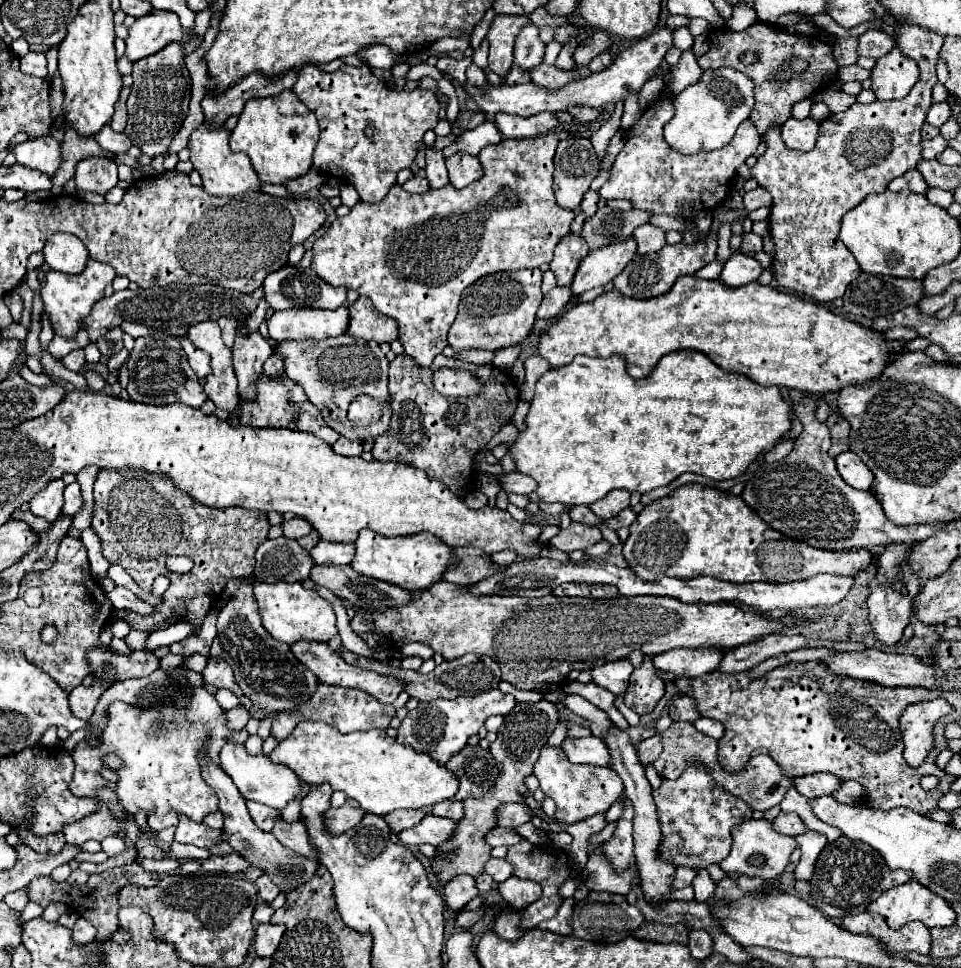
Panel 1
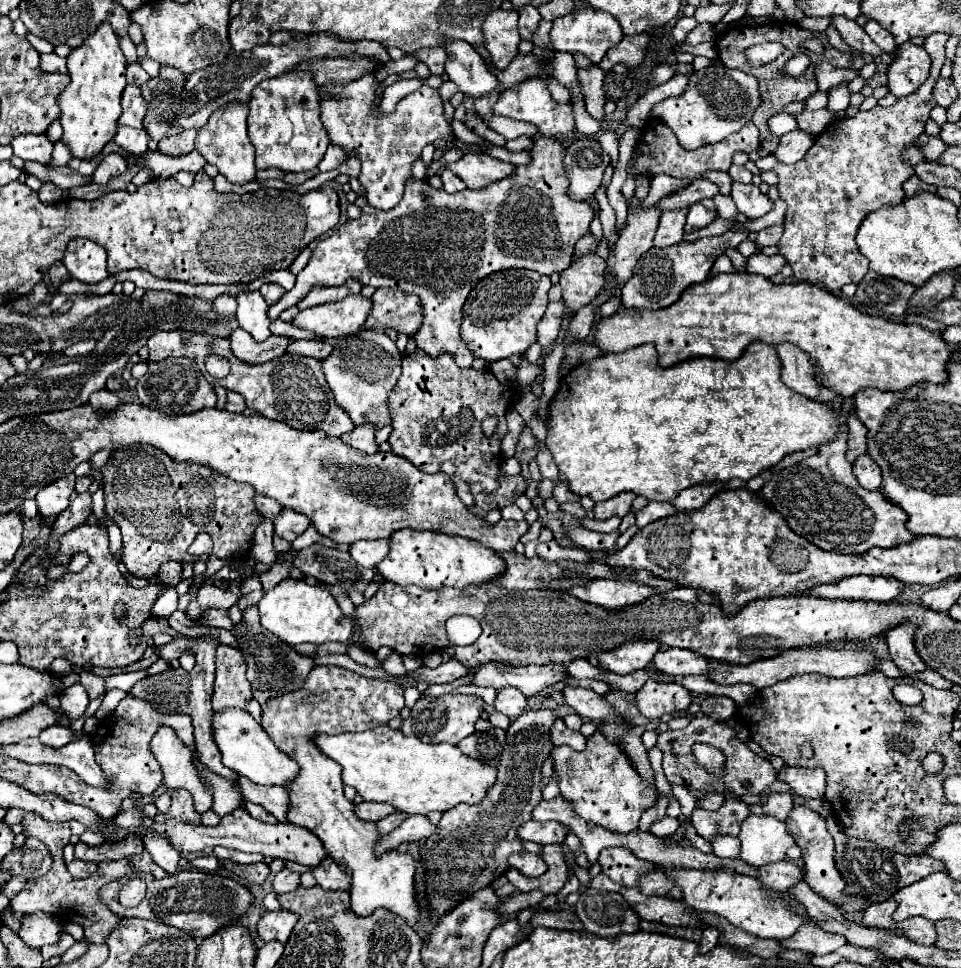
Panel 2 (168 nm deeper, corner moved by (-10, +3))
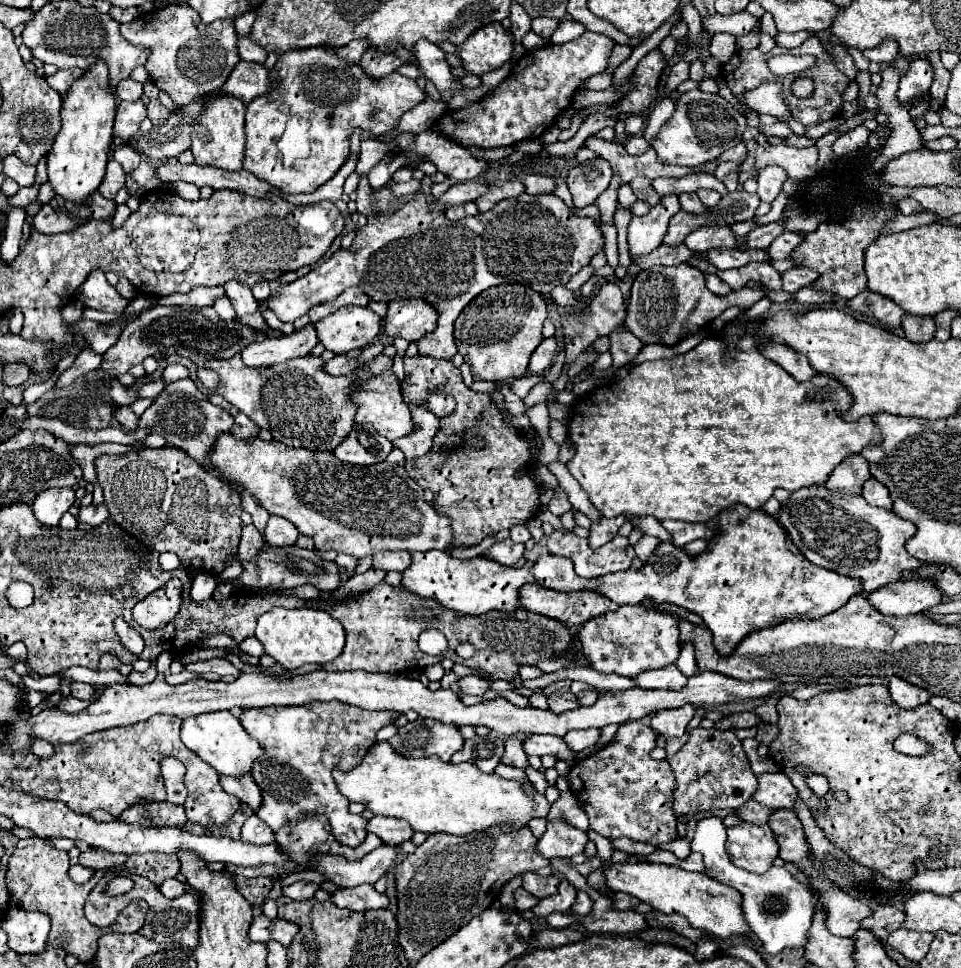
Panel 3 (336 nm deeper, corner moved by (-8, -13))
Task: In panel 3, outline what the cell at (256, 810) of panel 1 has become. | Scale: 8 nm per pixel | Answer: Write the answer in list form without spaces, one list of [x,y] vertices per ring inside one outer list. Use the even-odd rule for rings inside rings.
[[[252,814],[244,826],[242,826],[242,840],[252,842],[252,844],[270,844],[276,840],[274,832],[268,828],[266,822],[258,820],[256,814]]]

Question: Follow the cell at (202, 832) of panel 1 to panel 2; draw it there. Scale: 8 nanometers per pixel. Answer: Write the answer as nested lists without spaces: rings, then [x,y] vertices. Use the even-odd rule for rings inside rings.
[[[174,790],[172,792],[172,804],[166,814],[160,814],[164,818],[180,818],[191,824],[201,824],[200,814],[193,806],[192,796],[186,790]]]

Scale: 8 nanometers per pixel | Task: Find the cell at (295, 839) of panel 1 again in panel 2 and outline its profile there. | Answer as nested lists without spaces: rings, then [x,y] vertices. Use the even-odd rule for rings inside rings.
[[[238,776],[238,786],[244,800],[262,804],[280,822],[286,822],[284,812],[288,810],[288,792],[284,786],[260,786],[260,784],[252,784],[244,776]]]

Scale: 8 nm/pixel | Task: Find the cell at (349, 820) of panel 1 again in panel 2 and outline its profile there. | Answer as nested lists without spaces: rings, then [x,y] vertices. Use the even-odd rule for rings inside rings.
[[[362,802],[356,806],[356,814],[362,820],[370,820],[370,822],[378,822],[388,814],[398,812],[392,804],[378,804],[378,802]]]

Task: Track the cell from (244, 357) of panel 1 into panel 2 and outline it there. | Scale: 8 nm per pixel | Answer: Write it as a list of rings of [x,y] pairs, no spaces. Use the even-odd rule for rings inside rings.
[[[250,290],[250,292],[240,292],[236,296],[238,300],[238,322],[240,328],[250,332],[252,338],[256,342],[264,342],[270,336],[270,318],[268,318],[268,304],[264,302],[262,294],[258,290]]]

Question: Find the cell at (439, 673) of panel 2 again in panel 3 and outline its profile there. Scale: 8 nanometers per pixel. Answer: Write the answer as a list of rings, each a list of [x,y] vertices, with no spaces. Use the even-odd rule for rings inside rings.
[[[464,676],[464,678],[458,678],[458,688],[462,694],[474,694],[474,696],[482,696],[486,690],[488,690],[488,682],[482,680],[480,676]]]

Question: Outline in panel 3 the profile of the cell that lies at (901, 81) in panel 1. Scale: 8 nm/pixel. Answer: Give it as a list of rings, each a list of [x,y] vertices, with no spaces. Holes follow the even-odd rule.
[[[914,58],[910,62],[908,72],[900,78],[900,88],[898,88],[898,100],[902,104],[914,102],[916,98],[920,98],[924,92],[930,90],[930,84],[934,80],[934,74],[930,70],[930,62],[928,60],[920,60]]]

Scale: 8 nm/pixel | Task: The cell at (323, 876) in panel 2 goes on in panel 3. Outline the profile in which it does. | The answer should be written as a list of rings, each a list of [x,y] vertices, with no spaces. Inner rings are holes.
[[[362,884],[356,888],[338,888],[336,892],[332,892],[330,902],[338,908],[348,908],[352,912],[388,908],[388,896],[378,894],[376,888],[370,884]]]

